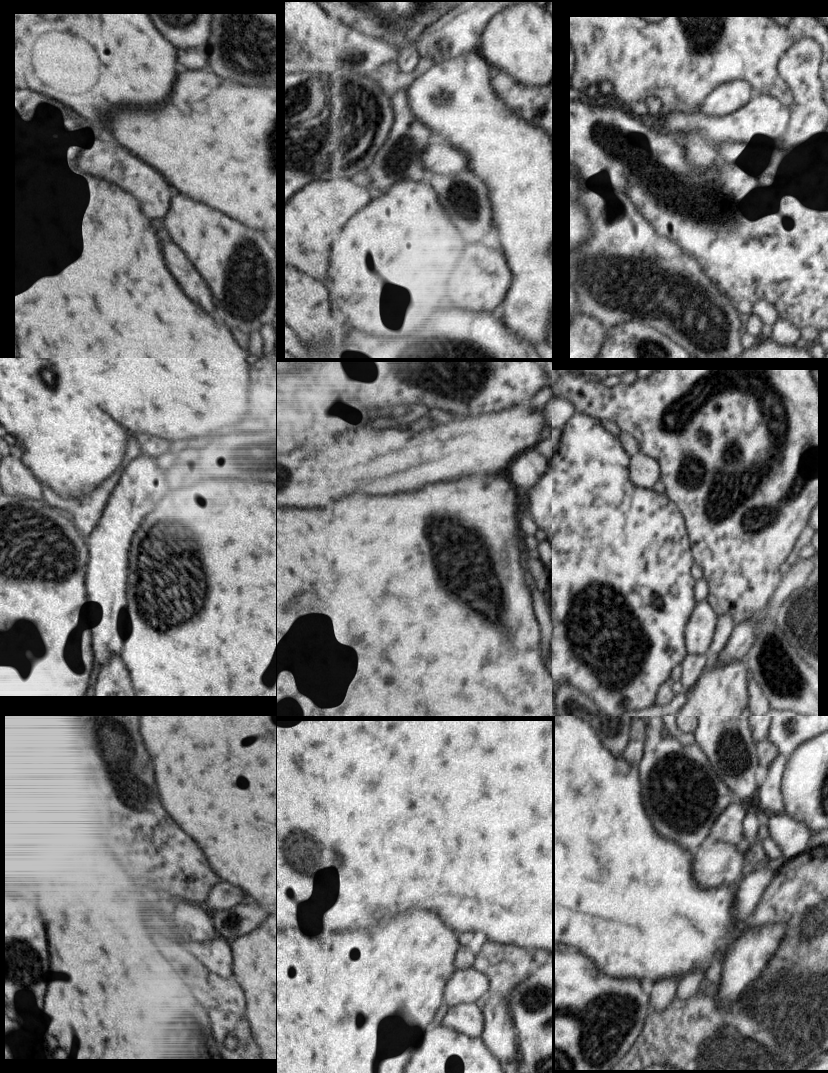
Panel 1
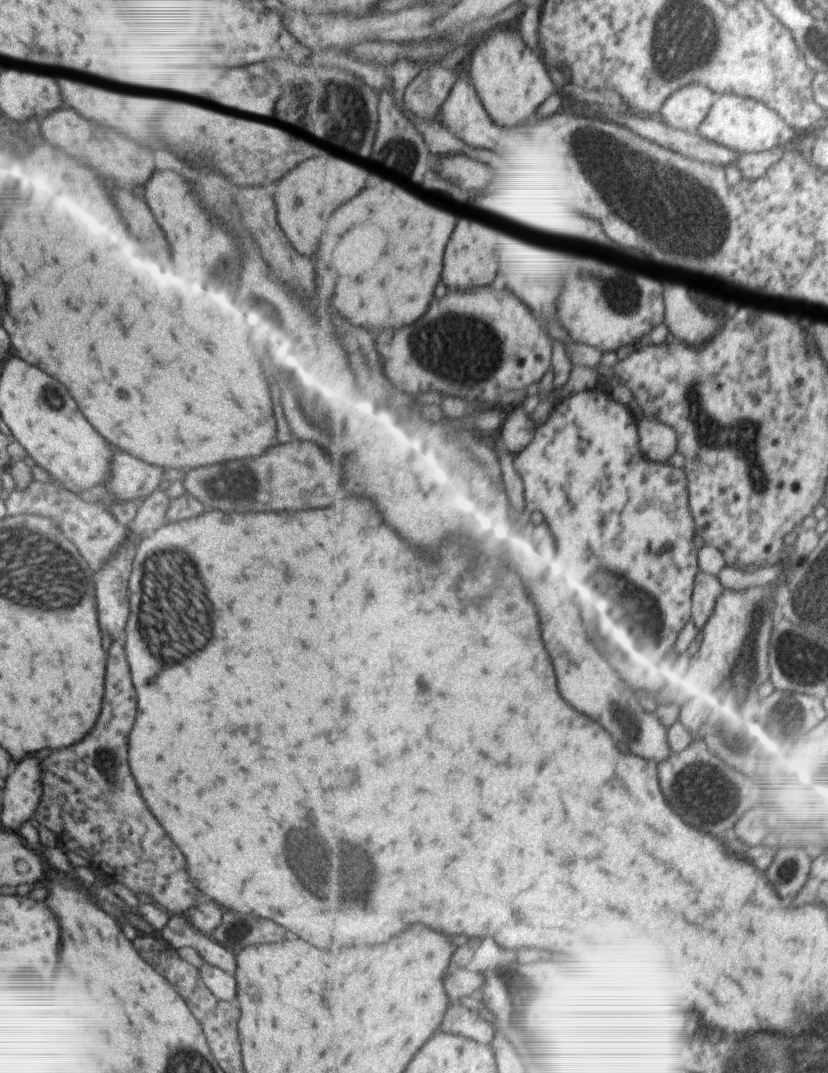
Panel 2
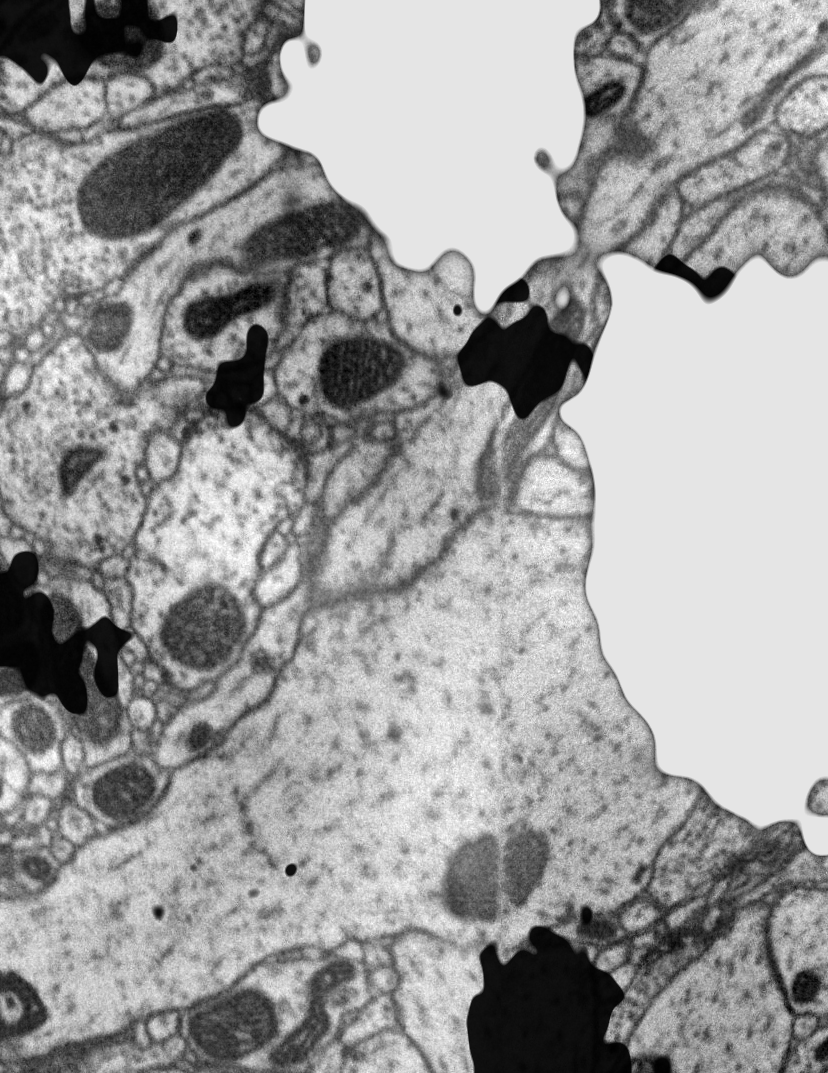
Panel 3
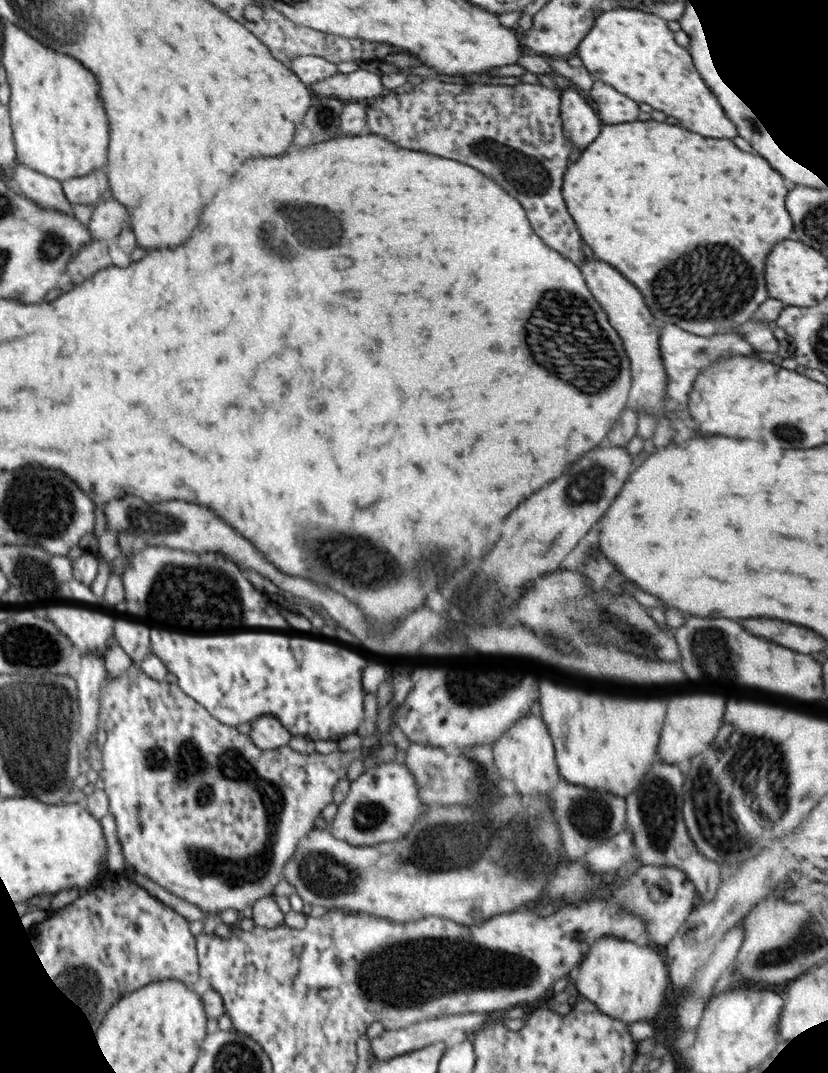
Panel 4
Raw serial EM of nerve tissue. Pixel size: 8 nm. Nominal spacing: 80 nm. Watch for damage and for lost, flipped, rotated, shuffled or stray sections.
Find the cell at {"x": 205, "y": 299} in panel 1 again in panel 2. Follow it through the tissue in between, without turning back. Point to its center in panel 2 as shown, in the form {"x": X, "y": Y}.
{"x": 134, "y": 212}

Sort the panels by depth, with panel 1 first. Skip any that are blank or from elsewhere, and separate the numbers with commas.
1, 4, 2, 3

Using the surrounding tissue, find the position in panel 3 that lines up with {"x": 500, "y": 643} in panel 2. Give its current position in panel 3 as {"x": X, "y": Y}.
{"x": 336, "y": 646}

